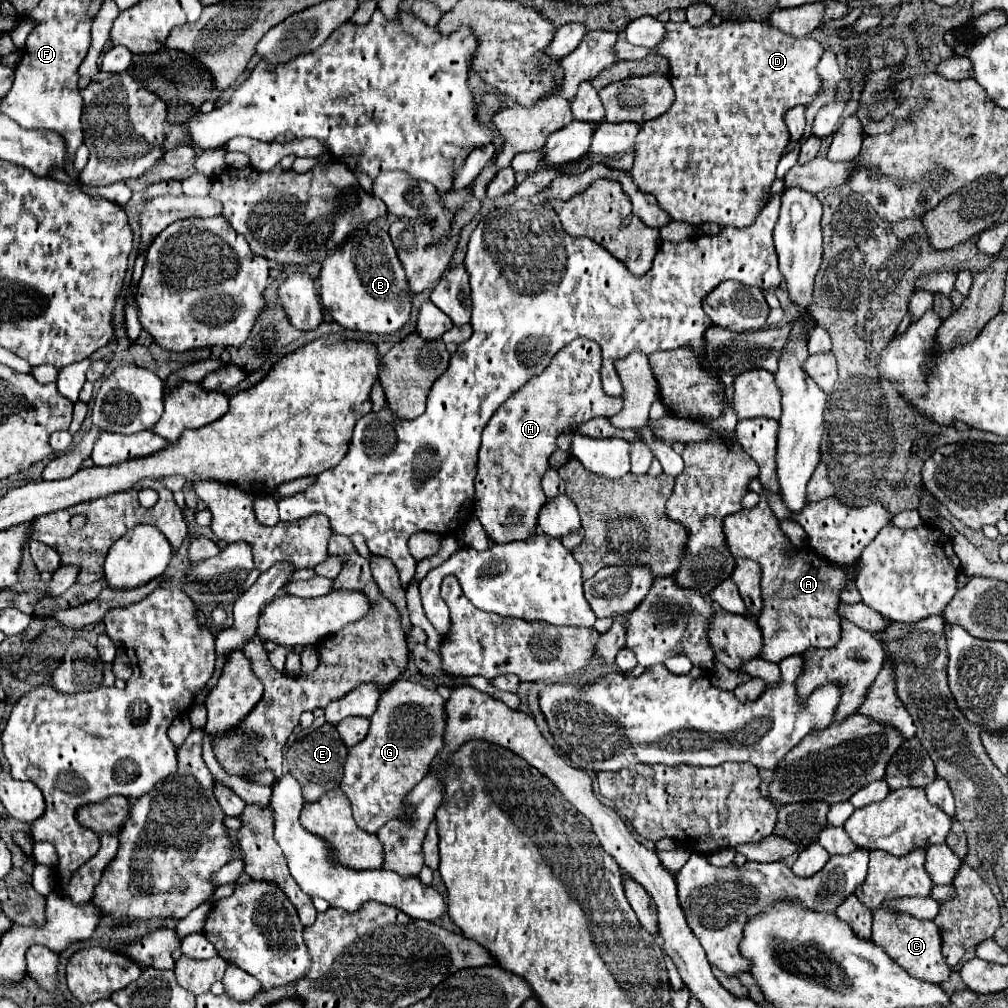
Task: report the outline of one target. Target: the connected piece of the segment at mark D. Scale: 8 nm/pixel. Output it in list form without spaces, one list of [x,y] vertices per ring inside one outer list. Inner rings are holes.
[[[667,21],[667,39],[657,47],[657,51],[669,59],[669,81],[673,85],[675,91],[675,101],[671,105],[671,109],[663,115],[659,115],[657,119],[647,121],[635,141],[635,165],[631,169],[631,177],[635,179],[635,183],[641,187],[641,191],[651,193],[657,197],[661,209],[665,209],[671,219],[675,221],[685,221],[691,225],[701,225],[701,223],[717,223],[719,227],[749,227],[753,223],[753,219],[759,215],[759,211],[765,207],[765,199],[769,197],[769,187],[775,181],[775,167],[789,143],[789,133],[785,131],[785,121],[783,115],[793,109],[795,105],[803,105],[803,103],[811,103],[813,97],[819,93],[821,89],[821,79],[815,71],[817,61],[821,59],[824,49],[813,37],[791,37],[781,33],[775,27],[769,27],[767,21],[757,23],[757,21],[723,21],[721,25],[711,25],[705,23],[701,27],[691,27],[687,21],[683,23],[673,23]]]

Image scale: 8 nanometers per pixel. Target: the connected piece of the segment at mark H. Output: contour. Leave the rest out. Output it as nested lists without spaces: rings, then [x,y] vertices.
[[[575,339],[553,357],[551,365],[541,375],[533,377],[521,391],[517,391],[511,399],[507,399],[487,423],[483,443],[479,449],[479,473],[475,479],[475,509],[479,523],[483,525],[487,537],[493,543],[529,539],[529,535],[533,535],[533,531],[537,529],[539,511],[547,503],[547,497],[541,491],[541,477],[549,467],[549,455],[557,449],[555,441],[559,433],[567,431],[571,425],[589,421],[593,417],[611,417],[621,409],[623,399],[607,397],[601,389],[599,375],[589,373],[599,369],[601,369],[599,345],[589,339]]]

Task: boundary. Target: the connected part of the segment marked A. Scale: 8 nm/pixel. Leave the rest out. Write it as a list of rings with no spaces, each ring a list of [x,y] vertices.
[[[761,495],[761,501],[753,509],[741,509],[729,517],[725,517],[723,523],[725,539],[729,543],[729,551],[735,559],[747,557],[753,559],[761,565],[763,569],[763,579],[761,579],[761,597],[763,597],[763,607],[757,617],[757,625],[763,633],[763,647],[761,647],[761,659],[779,663],[781,659],[797,653],[805,653],[809,647],[833,647],[839,641],[839,615],[837,615],[837,605],[839,605],[839,593],[841,587],[847,583],[847,579],[855,577],[857,567],[839,567],[823,557],[819,557],[815,551],[809,547],[803,549],[789,549],[791,541],[789,537],[779,529],[779,523],[773,515],[773,511],[767,505],[767,497]]]

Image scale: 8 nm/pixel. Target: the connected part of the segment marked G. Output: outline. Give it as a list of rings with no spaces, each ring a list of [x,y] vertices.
[[[399,679],[389,689],[383,691],[377,703],[377,711],[371,717],[371,727],[367,737],[349,749],[349,755],[345,761],[345,777],[341,781],[341,791],[351,801],[353,819],[363,831],[375,833],[389,819],[399,817],[405,795],[429,773],[431,761],[437,757],[437,753],[443,747],[443,737],[445,737],[443,707],[445,707],[443,697],[433,687],[427,687],[419,681]]]

